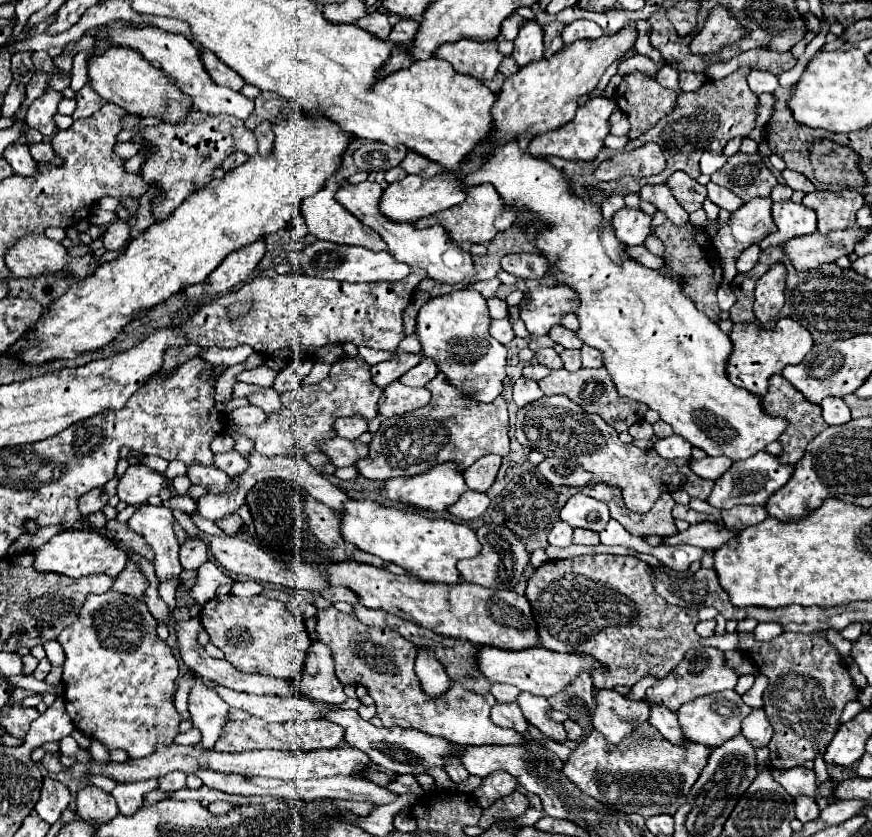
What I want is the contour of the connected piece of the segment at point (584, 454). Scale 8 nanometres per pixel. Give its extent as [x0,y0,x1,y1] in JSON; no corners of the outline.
[515,395,713,513]

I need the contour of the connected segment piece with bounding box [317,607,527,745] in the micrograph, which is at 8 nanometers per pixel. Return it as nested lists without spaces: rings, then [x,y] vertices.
[[[329,607],[329,609],[323,609],[323,611],[317,611],[317,625],[355,625],[353,629],[353,635],[335,635],[335,631],[329,633],[323,633],[321,629],[321,639],[333,649],[333,661],[335,661],[335,675],[337,679],[347,685],[347,683],[359,683],[359,685],[365,685],[369,689],[369,695],[375,699],[375,705],[377,705],[377,717],[381,719],[381,723],[385,727],[409,727],[409,729],[417,729],[417,731],[423,731],[427,735],[437,735],[437,737],[445,737],[453,743],[459,743],[459,745],[521,745],[521,743],[527,743],[525,737],[513,729],[505,729],[505,727],[497,727],[493,721],[491,721],[491,715],[489,715],[489,703],[495,703],[495,697],[493,695],[475,695],[471,691],[465,691],[461,687],[461,683],[455,683],[451,681],[451,687],[449,691],[439,697],[439,699],[429,699],[423,695],[421,691],[421,683],[413,671],[413,665],[415,665],[415,647],[413,643],[409,643],[407,639],[401,639],[401,635],[397,635],[395,631],[389,631],[389,629],[381,629],[381,631],[365,631],[363,623],[355,617],[355,615],[343,615],[339,613],[335,607]]]

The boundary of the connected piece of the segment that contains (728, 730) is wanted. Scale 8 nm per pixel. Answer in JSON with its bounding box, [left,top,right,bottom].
[677,689,751,747]

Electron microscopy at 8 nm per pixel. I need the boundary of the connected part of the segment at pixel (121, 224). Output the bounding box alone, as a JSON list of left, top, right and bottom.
[103,219,131,251]

